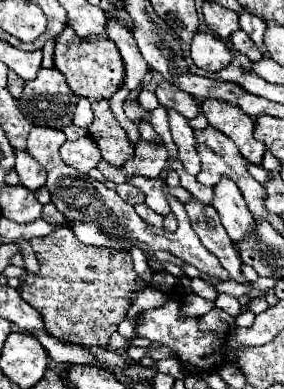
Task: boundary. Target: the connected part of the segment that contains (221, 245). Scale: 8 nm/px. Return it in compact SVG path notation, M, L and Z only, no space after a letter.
M191 201L185 205L187 213L189 213L189 219L191 219L191 227L193 231L199 235L201 243L213 253L217 255L219 263L229 271L229 275L245 285L247 289L253 289L253 285L245 279L243 271L241 271L241 261L239 257L233 253L233 241L229 239L229 235L225 233L219 217L217 217L217 211L201 201Z

